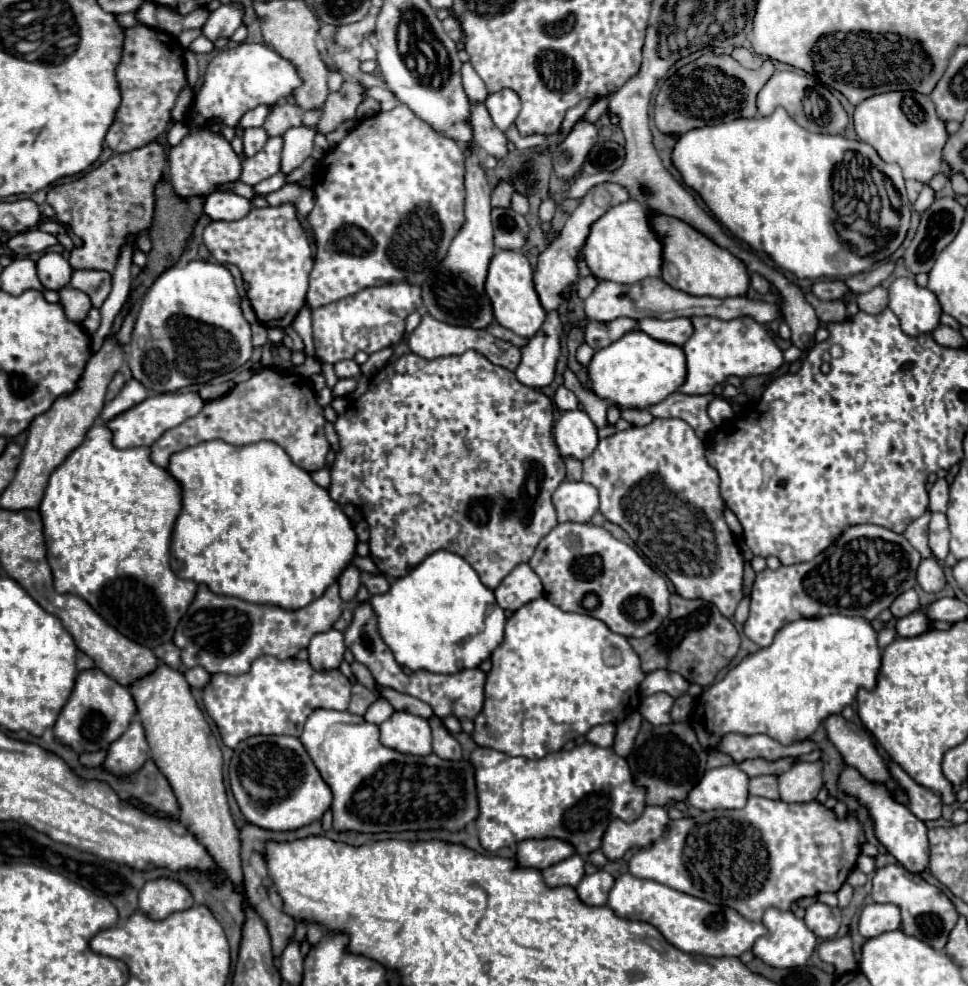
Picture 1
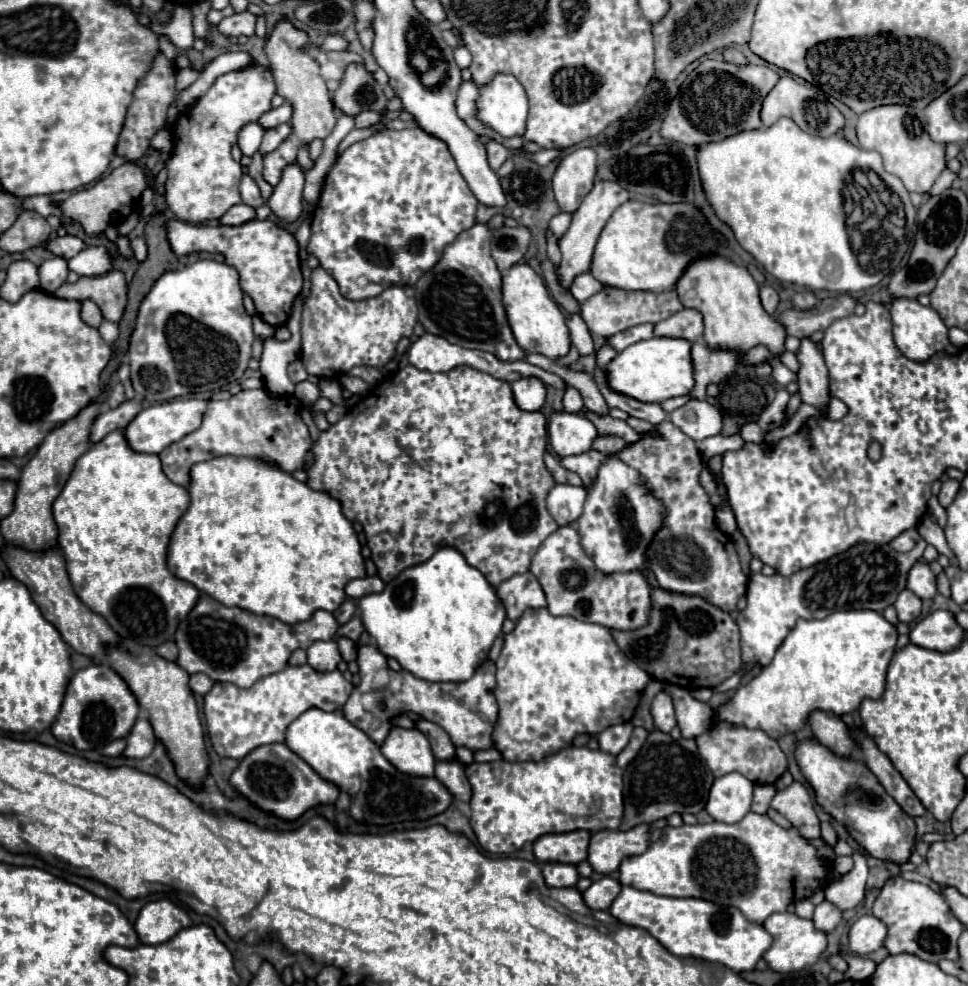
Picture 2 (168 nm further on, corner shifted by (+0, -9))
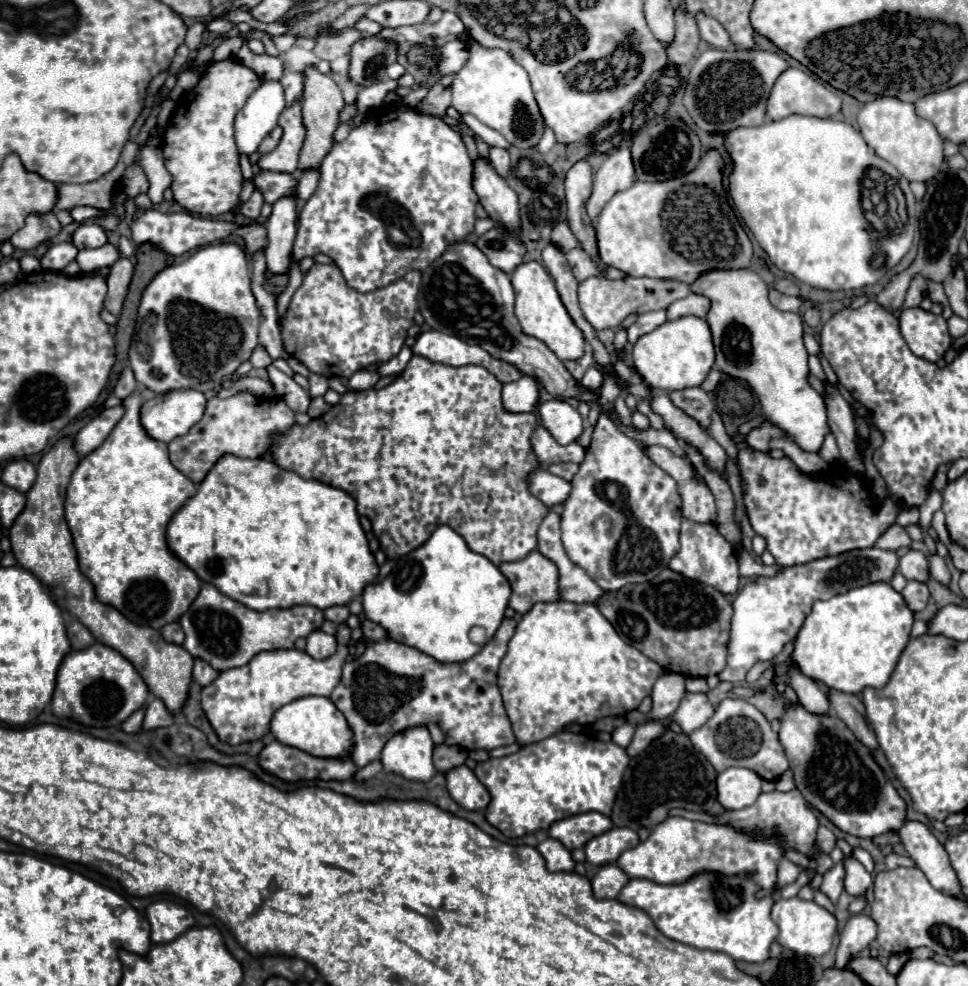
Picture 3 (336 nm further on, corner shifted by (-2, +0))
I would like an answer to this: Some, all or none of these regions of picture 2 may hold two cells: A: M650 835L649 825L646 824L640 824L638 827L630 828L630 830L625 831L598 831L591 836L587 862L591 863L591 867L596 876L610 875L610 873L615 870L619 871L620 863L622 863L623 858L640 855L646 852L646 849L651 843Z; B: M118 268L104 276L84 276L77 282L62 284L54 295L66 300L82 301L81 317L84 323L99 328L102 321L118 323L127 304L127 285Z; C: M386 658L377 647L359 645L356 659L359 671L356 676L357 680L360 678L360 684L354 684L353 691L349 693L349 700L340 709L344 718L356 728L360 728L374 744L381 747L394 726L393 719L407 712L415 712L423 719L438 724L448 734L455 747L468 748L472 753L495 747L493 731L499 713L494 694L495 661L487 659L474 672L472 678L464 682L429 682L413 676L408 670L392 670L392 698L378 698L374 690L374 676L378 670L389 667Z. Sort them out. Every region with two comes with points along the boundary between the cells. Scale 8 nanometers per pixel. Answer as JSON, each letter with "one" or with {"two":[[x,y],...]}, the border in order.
{"A":"one","B":{"two":[[82,301],[90,299],[101,311],[104,319]]},"C":"one"}

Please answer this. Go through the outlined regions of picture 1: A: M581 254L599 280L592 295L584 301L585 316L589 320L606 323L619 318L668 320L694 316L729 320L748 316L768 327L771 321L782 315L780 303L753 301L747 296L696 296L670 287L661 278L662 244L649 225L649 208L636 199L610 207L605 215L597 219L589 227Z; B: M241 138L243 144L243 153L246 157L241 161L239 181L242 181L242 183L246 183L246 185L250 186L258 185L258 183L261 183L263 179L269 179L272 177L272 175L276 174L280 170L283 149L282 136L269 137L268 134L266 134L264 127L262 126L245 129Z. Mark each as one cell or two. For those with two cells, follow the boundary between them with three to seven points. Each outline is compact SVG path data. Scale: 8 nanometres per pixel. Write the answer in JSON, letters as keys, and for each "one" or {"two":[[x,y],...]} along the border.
{"A":{"two":[[660,276],[646,276],[630,283],[599,280]]},"B":{"two":[[269,137],[261,149],[252,156],[246,157]]}}

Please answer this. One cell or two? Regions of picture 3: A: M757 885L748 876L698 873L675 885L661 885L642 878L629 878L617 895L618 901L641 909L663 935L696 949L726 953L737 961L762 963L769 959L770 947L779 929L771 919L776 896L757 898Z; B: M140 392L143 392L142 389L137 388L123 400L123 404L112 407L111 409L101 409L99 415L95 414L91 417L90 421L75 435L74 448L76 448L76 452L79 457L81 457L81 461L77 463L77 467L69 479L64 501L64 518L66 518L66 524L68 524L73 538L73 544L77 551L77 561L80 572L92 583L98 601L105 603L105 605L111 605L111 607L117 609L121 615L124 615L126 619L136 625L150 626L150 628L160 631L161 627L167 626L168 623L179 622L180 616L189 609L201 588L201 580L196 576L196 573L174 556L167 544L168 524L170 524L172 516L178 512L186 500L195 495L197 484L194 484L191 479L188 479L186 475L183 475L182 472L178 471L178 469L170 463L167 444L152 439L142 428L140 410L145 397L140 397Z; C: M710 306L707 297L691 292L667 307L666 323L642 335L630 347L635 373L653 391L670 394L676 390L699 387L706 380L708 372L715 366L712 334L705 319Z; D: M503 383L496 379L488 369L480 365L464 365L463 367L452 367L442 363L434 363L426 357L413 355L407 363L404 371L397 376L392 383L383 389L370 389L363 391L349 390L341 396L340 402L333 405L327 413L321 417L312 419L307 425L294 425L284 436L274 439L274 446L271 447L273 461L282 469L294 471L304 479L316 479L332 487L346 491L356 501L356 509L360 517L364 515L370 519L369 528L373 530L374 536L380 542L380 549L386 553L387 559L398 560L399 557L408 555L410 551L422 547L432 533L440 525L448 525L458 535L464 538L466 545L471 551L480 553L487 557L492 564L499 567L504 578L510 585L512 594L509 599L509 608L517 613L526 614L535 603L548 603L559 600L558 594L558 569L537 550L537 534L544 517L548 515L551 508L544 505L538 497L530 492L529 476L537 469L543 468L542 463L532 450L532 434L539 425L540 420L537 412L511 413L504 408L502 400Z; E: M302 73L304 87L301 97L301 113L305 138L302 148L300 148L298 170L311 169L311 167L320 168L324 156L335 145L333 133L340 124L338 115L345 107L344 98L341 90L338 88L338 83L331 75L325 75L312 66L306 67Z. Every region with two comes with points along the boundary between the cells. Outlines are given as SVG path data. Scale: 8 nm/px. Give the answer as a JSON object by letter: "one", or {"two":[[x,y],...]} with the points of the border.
{"A":"one","B":{"two":[[123,403],[123,415],[108,432],[104,440],[81,458]]},"C":{"two":[[704,318],[689,314],[667,320]]},"D":{"two":[[536,550],[532,550],[519,560],[502,562],[498,566]]},"E":"one"}

